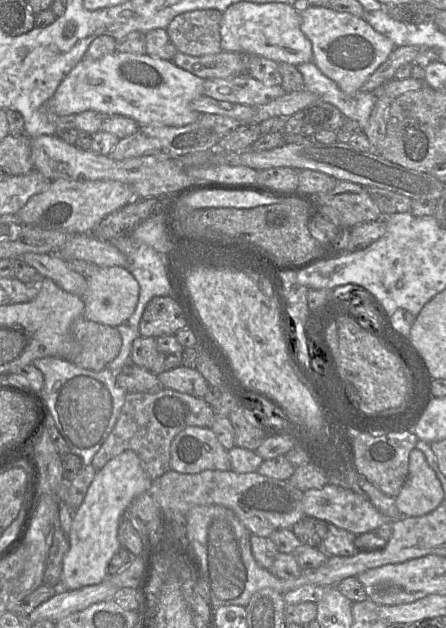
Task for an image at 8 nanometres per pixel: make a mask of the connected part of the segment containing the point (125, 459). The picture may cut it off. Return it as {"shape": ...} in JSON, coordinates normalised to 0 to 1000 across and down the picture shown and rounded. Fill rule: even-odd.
{"shape":[[[296,717],[267,723],[217,750],[184,803],[164,815],[135,936],[173,939],[224,930],[242,920],[244,895],[271,873],[265,860],[267,828],[291,801],[334,780],[341,766]]]}

